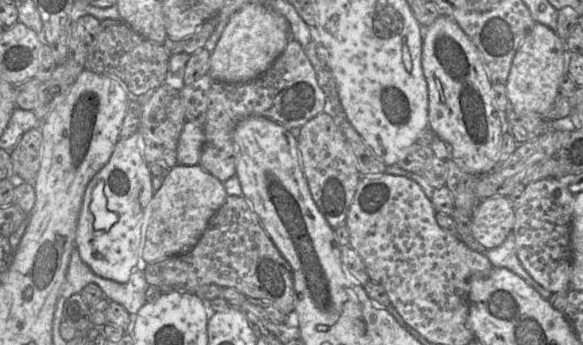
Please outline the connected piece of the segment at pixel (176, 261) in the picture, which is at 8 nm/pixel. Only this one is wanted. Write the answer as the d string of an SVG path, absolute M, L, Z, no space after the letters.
M227 195L191 250L149 263L143 273L149 285L157 286L163 292L194 293L203 285L216 284L223 288L235 288L249 299L271 303L286 315L295 309L292 268L243 195Z

